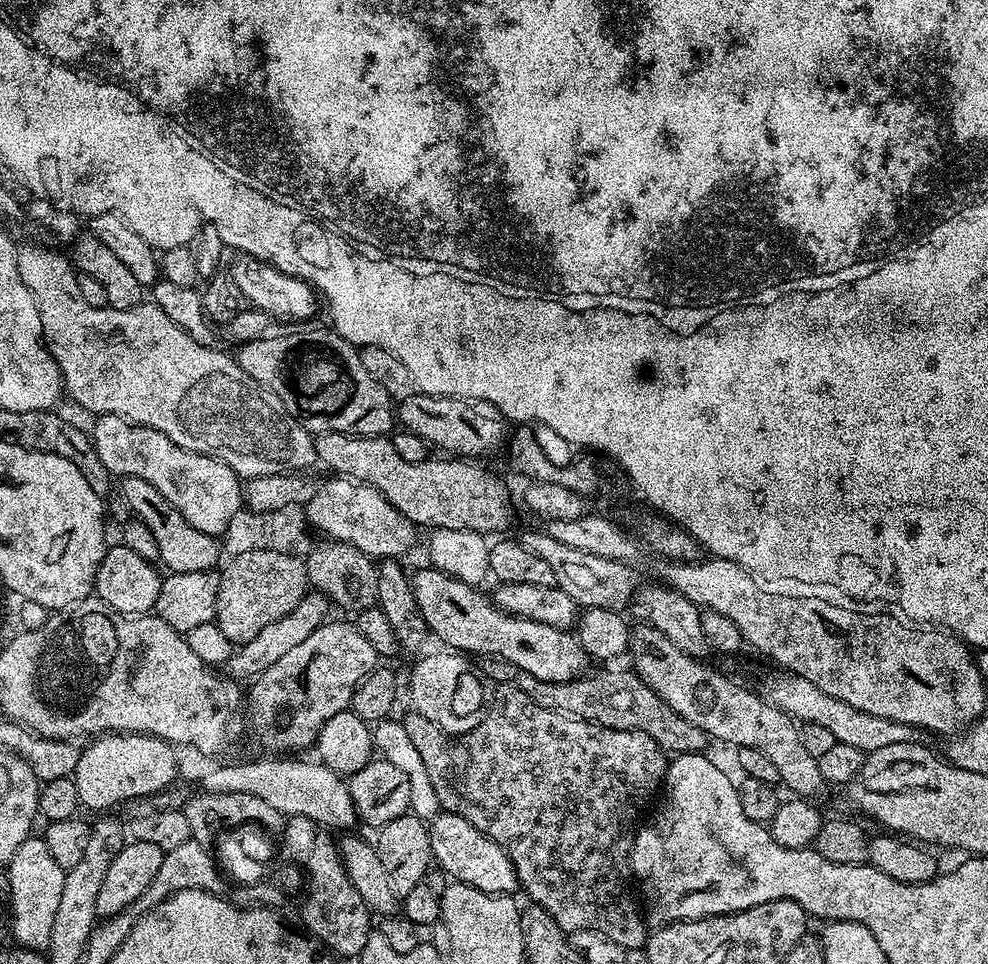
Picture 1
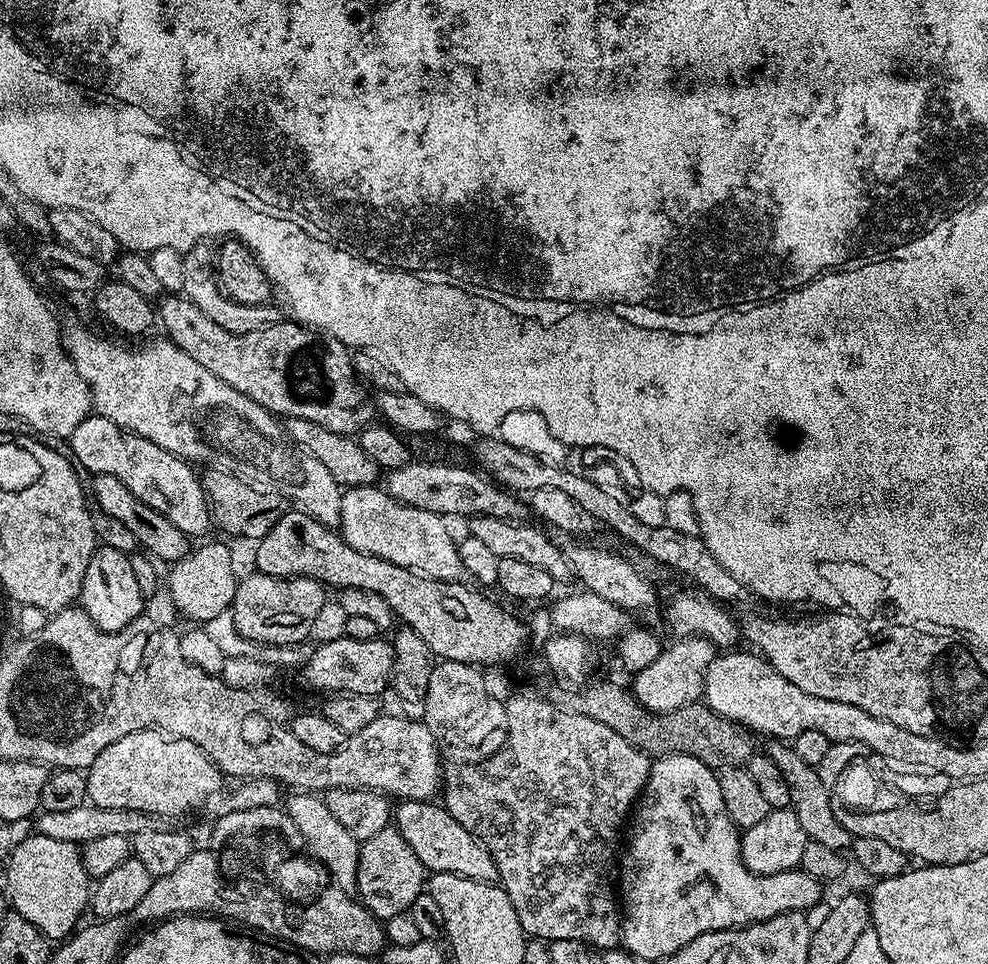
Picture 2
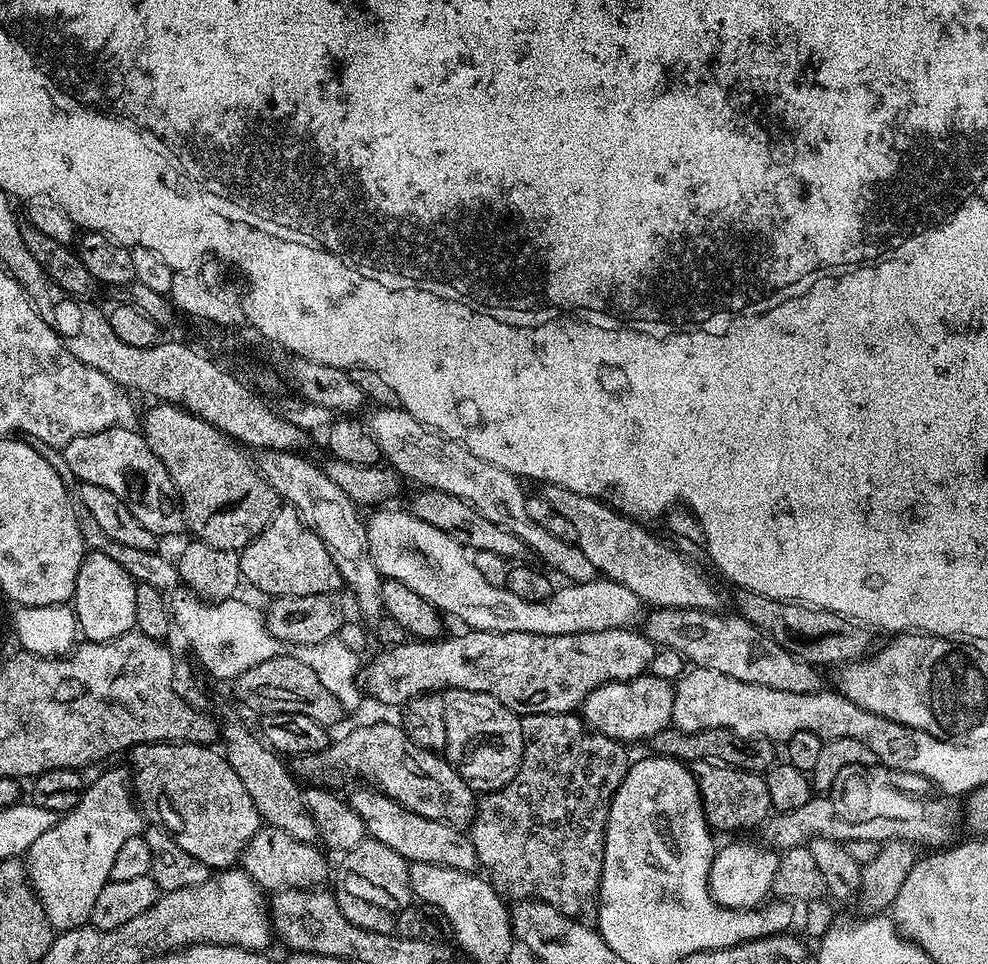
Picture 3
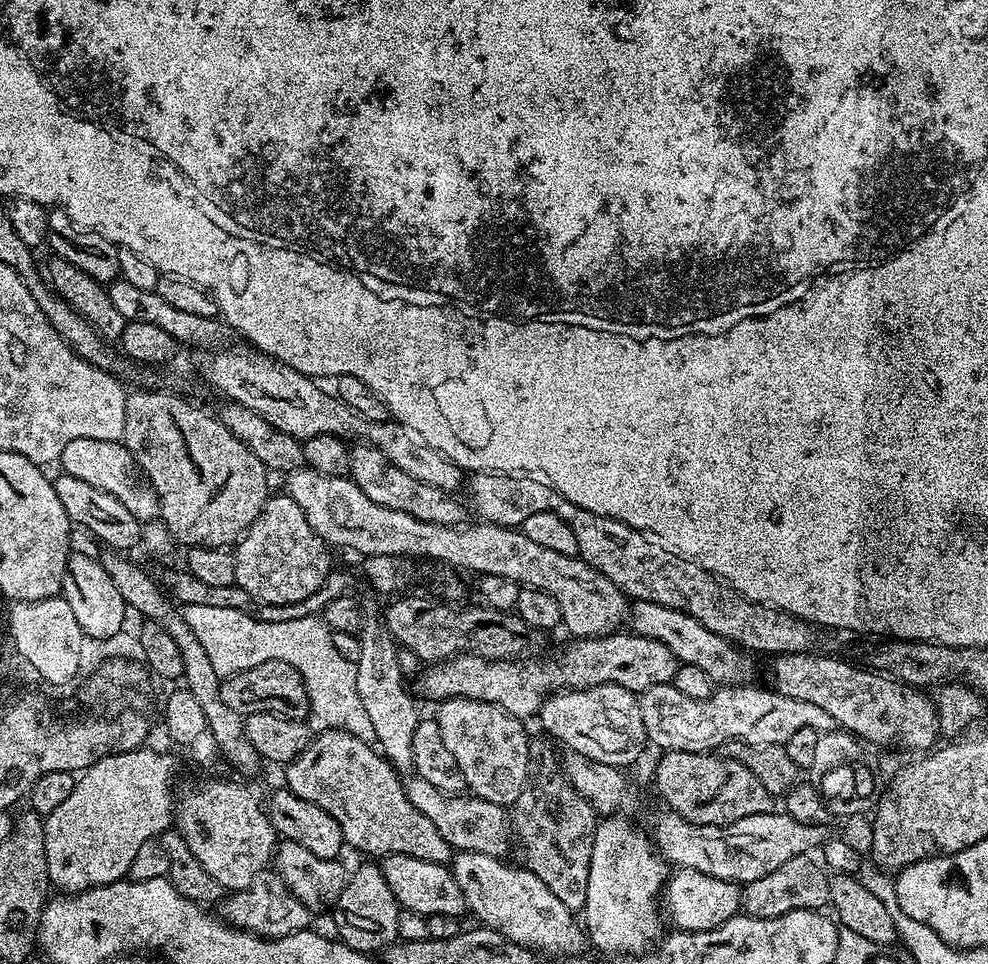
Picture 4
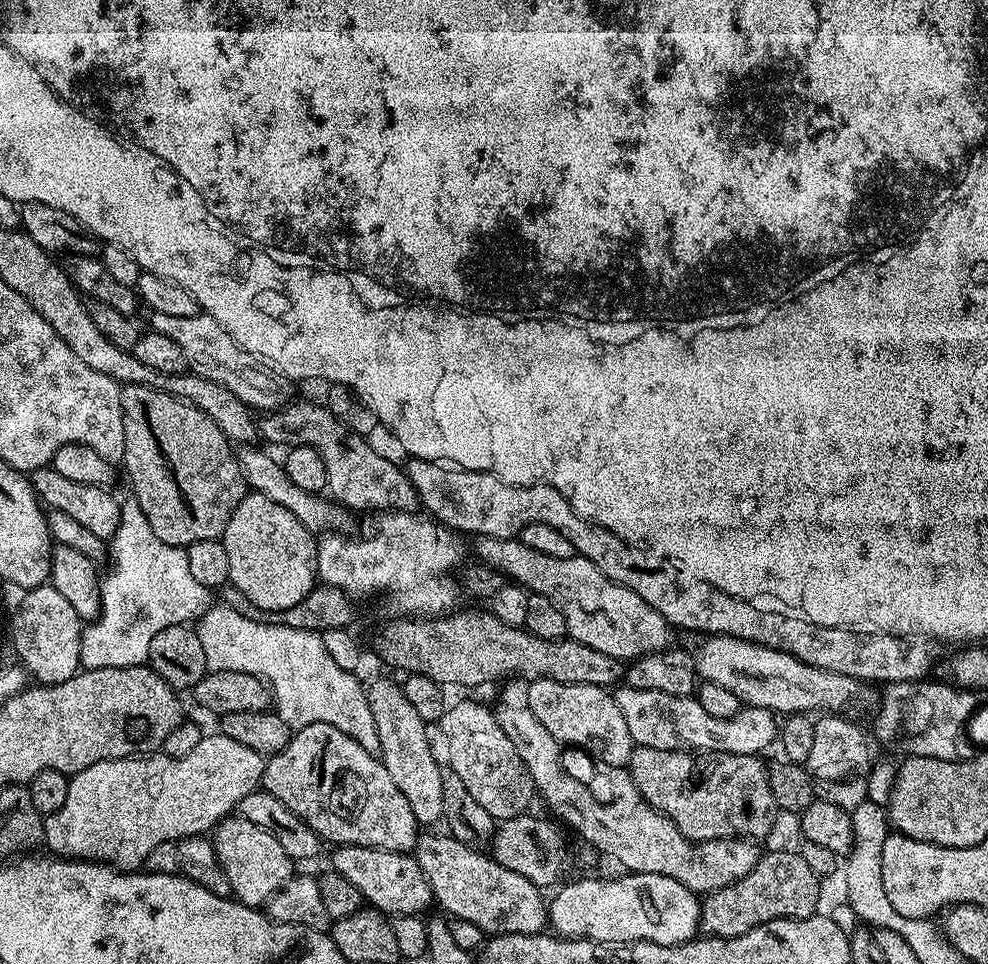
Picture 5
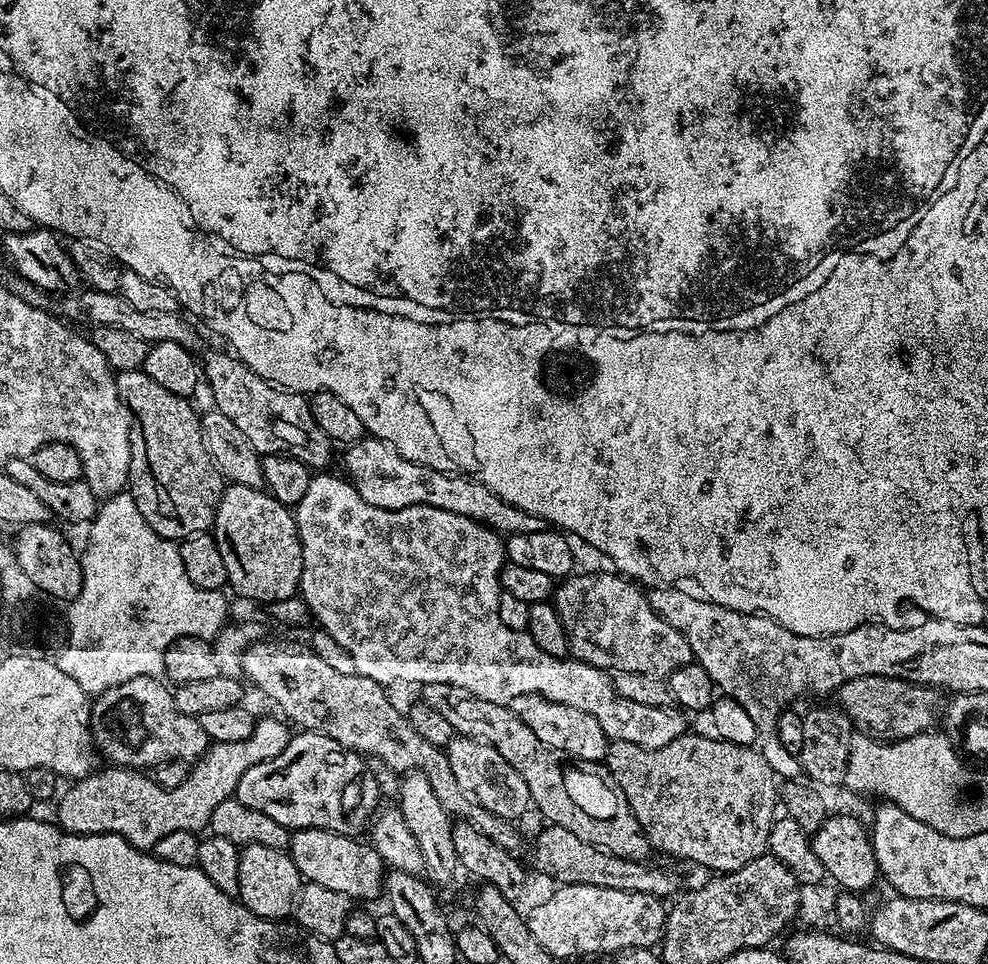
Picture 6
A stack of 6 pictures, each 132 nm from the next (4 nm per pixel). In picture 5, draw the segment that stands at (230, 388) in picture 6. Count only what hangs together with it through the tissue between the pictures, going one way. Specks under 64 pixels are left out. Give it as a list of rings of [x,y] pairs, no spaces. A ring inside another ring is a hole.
[[[297,399],[287,406],[277,408],[276,411],[267,413],[264,421],[259,421],[258,432],[272,444],[284,444],[283,446],[295,446],[297,444],[309,444],[318,454],[322,454],[322,462],[326,466],[326,478],[328,479],[327,491],[333,501],[345,504],[348,508],[380,508],[376,510],[395,510],[398,512],[416,512],[418,501],[416,491],[408,481],[405,471],[392,460],[387,460],[380,452],[375,452],[367,443],[365,437],[351,432],[323,403],[311,404],[308,400]]]

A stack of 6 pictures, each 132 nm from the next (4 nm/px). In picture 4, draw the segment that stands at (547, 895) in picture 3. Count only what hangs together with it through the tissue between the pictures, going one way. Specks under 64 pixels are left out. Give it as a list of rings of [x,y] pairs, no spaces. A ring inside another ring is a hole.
[[[533,743],[530,748],[530,775],[528,784],[518,799],[510,805],[510,823],[515,843],[520,843],[520,860],[523,867],[529,868],[573,913],[579,913],[586,902],[586,882],[590,882],[590,854],[594,850],[594,834],[598,823],[598,813],[587,796],[576,791],[564,775],[558,760],[552,757],[548,744]]]

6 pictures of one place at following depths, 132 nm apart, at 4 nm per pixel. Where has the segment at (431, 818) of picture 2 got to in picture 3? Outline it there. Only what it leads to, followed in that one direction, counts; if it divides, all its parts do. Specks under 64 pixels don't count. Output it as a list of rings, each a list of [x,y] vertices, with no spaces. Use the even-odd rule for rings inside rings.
[[[371,786],[356,787],[360,788],[353,790],[350,803],[358,814],[358,818],[362,818],[365,833],[371,839],[390,846],[390,850],[394,850],[399,856],[413,864],[430,862],[463,872],[477,871],[476,851],[472,845],[471,835],[467,831],[437,820],[422,818],[406,810],[398,802],[394,802],[389,796],[383,796]]]

